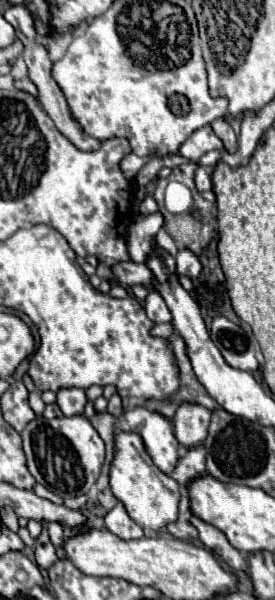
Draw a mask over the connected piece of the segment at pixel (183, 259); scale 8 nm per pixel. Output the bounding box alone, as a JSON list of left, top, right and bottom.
[176,249,202,279]

